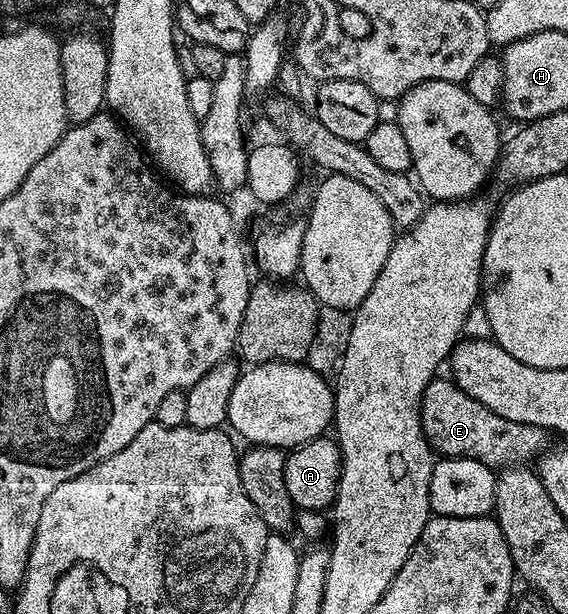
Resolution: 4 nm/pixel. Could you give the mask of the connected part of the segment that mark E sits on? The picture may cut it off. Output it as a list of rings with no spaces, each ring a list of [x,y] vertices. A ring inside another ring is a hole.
[[[433,378],[428,383],[420,403],[422,430],[424,431],[424,437],[428,439],[428,445],[431,446],[433,453],[439,454],[444,458],[450,456],[470,458],[471,460],[482,462],[487,468],[503,470],[527,465],[529,462],[535,461],[549,447],[550,441],[548,440],[550,440],[550,436],[544,429],[533,424],[510,422],[510,418],[502,418],[502,414],[494,414],[494,410],[482,406],[482,402],[470,398],[470,394],[463,392],[451,379],[440,379]]]

